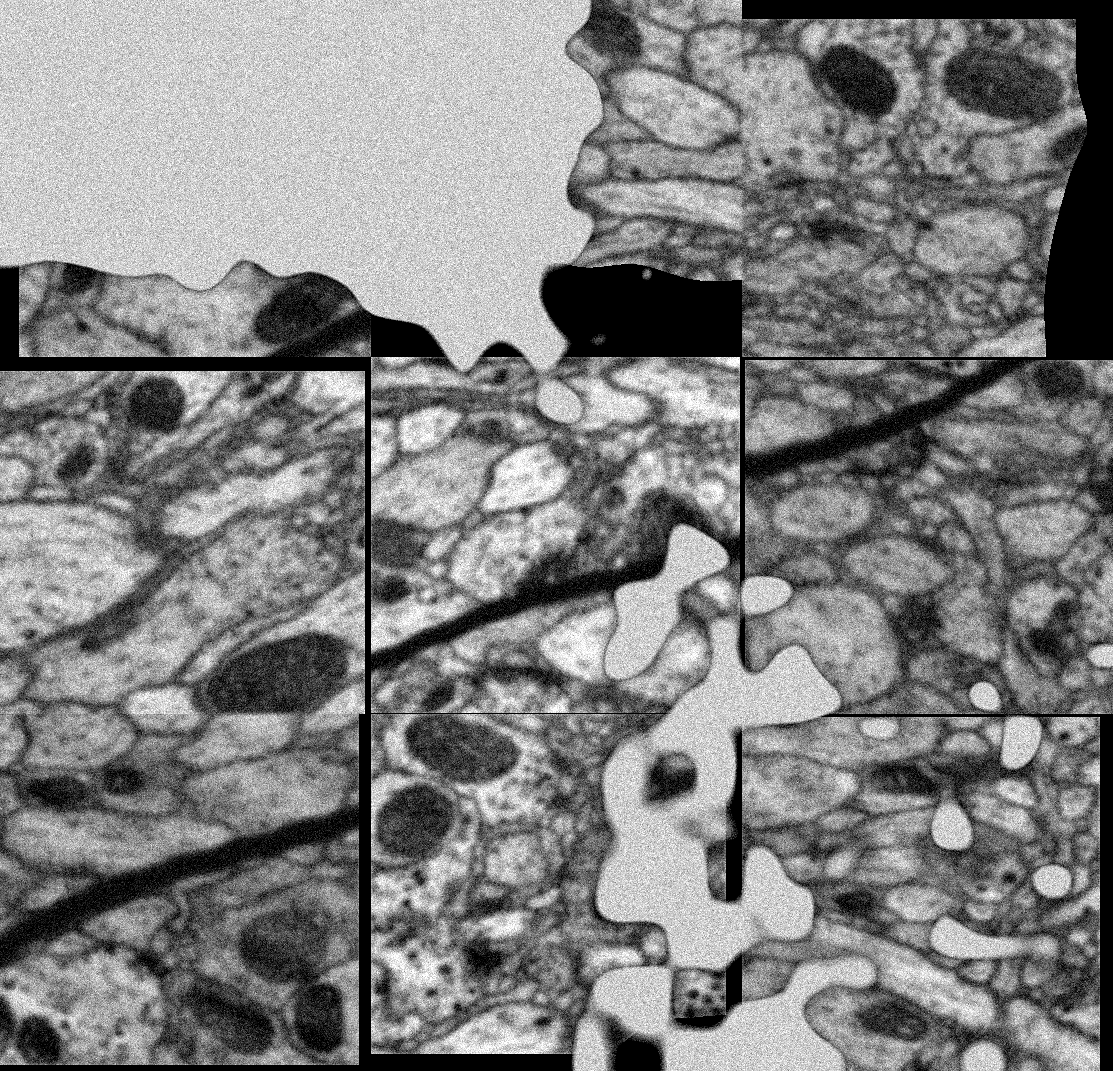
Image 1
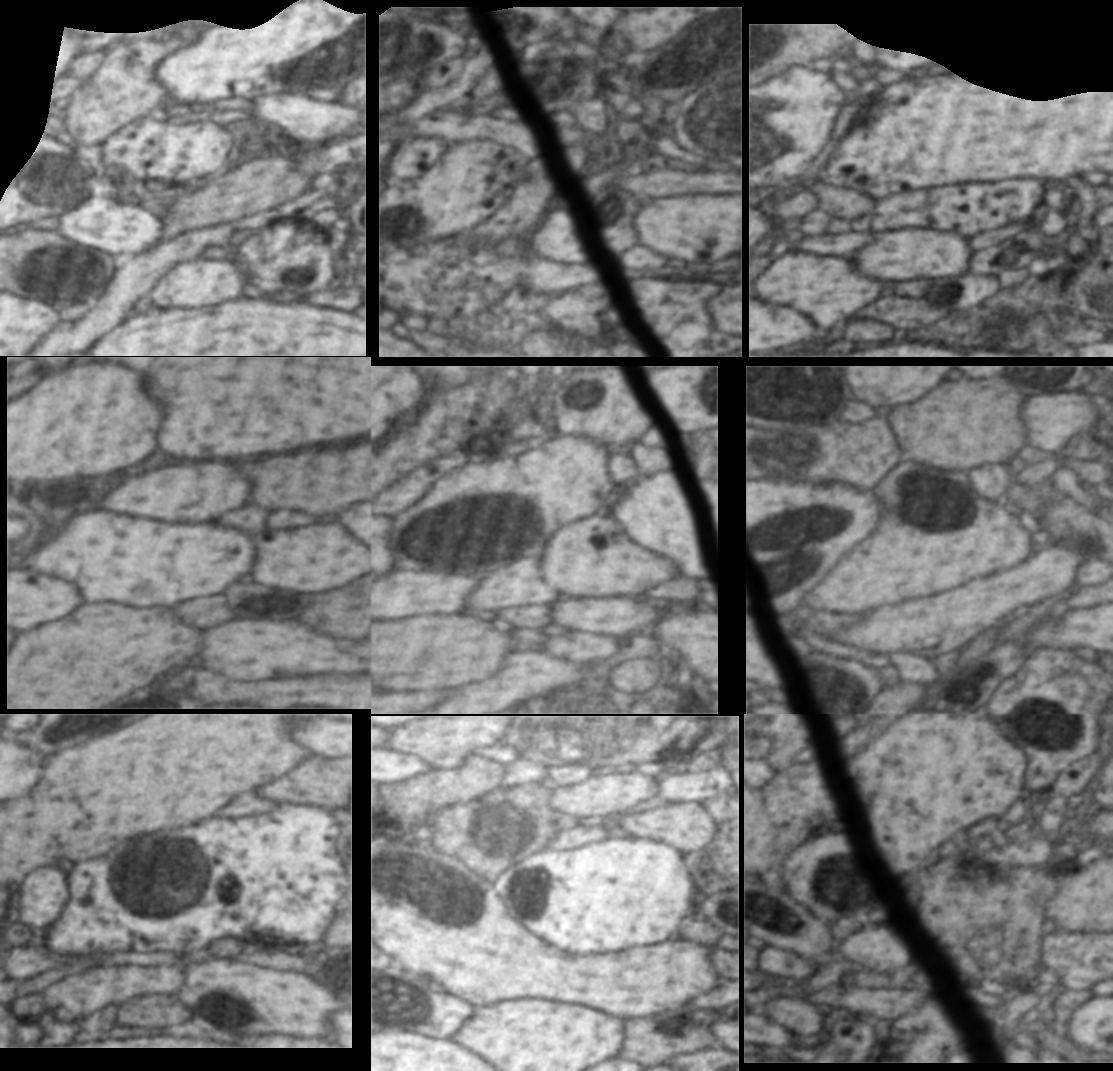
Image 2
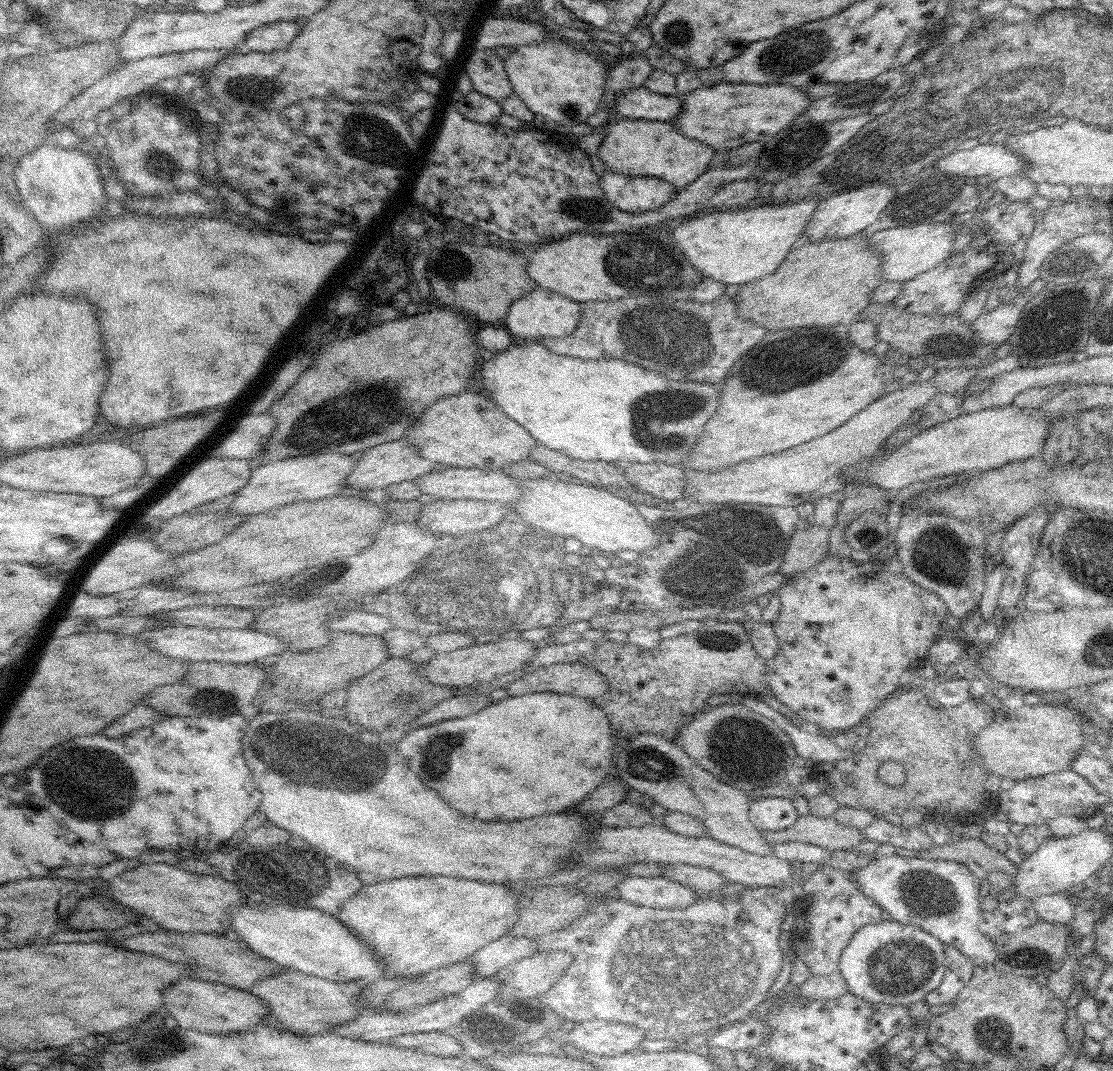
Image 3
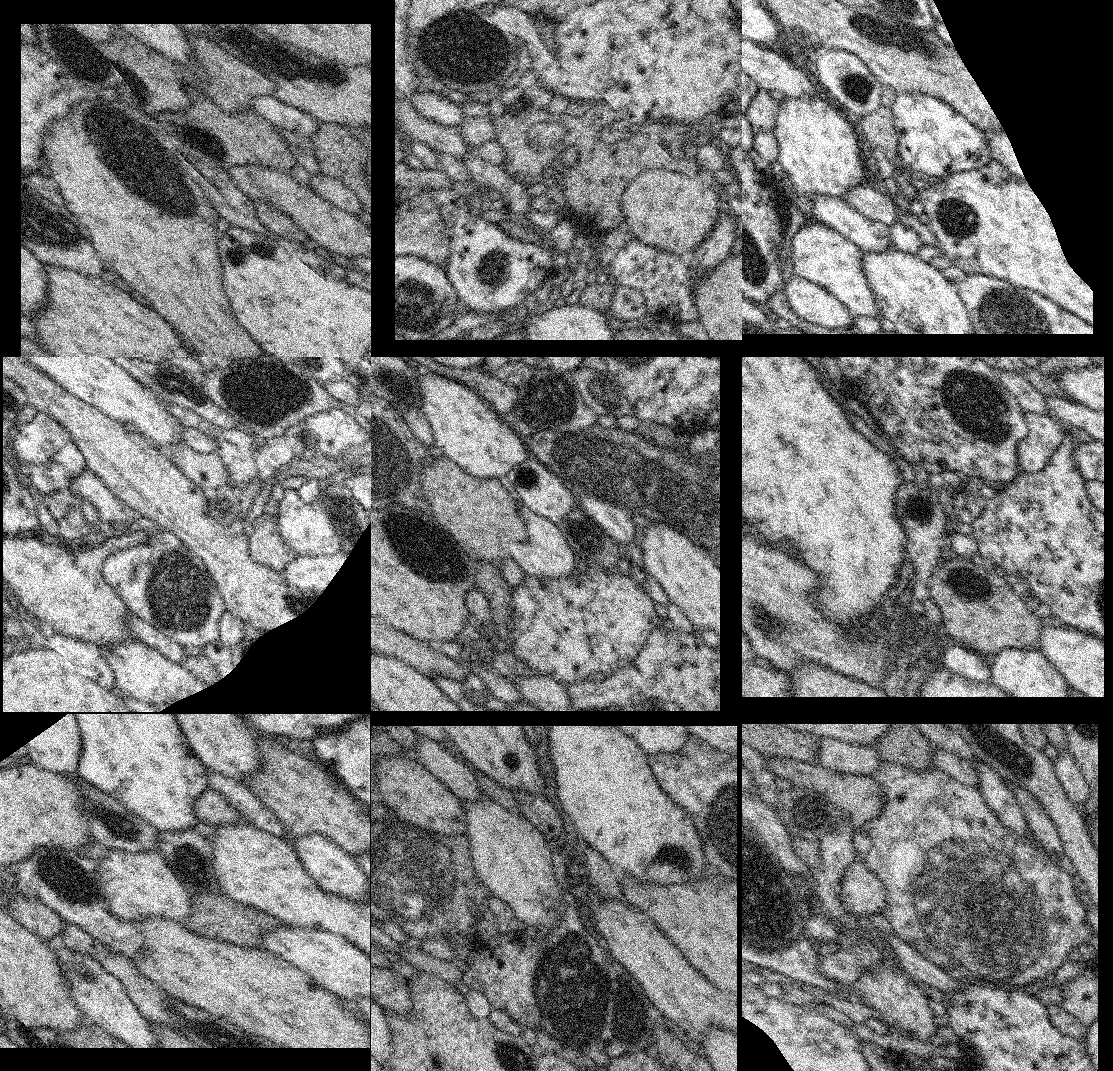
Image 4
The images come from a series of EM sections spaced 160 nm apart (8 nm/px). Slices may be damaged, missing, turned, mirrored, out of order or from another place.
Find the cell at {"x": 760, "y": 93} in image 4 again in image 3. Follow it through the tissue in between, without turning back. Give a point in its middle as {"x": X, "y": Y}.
{"x": 485, "y": 72}

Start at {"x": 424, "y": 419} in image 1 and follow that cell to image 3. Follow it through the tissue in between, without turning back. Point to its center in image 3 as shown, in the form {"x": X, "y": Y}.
{"x": 848, "y": 214}

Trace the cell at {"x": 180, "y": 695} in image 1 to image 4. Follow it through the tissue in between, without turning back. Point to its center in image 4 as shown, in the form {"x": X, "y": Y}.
{"x": 335, "y": 871}

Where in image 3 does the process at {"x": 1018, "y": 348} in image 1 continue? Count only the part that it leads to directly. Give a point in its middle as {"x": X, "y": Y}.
{"x": 1063, "y": 862}

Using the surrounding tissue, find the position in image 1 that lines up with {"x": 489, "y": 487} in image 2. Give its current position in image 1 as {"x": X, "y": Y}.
{"x": 266, "y": 641}

